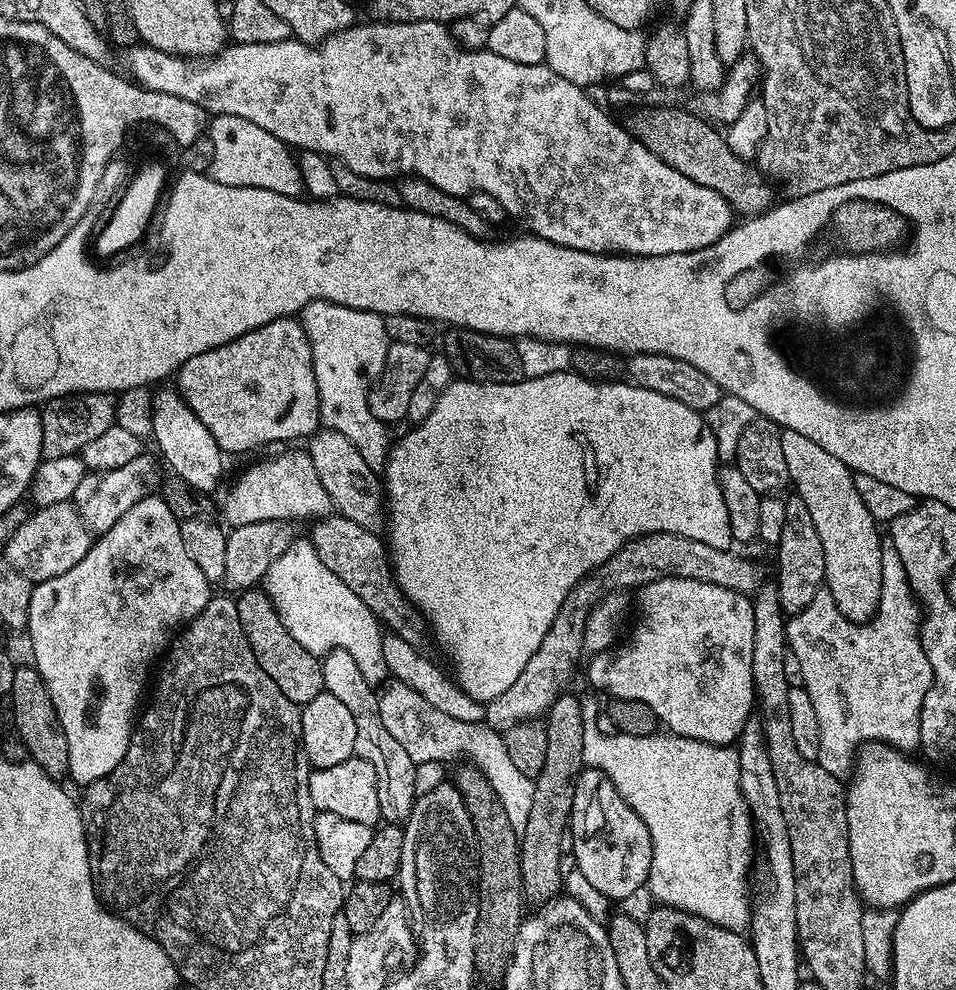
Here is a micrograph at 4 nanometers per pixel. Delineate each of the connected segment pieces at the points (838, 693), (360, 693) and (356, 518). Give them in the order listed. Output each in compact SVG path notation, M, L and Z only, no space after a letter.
M881 539L882 546L882 598L880 609L867 624L853 624L838 610L827 586L814 594L814 602L798 614L788 616L784 632L788 635L790 651L802 666L802 682L810 703L818 714L818 758L816 763L841 778L851 773L858 749L873 742L889 744L908 754L920 746L920 715L922 702L932 689L930 662L922 650L918 601L906 578L902 558L894 550L891 539Z
M335 648L324 655L322 663L325 692L334 694L334 698L342 701L354 717L356 755L370 762L374 766L374 774L378 774L378 810L381 821L403 825L417 798L415 790L417 764L383 726L379 717L377 689L370 682L366 682L366 678L362 678L362 670L358 670L358 662L354 662L354 657L346 654L346 650Z
M317 430L307 444L308 457L310 462L314 462L314 471L322 481L322 490L330 494L333 509L339 515L350 518L350 522L358 522L358 526L379 533L386 524L386 497L377 469L369 466L366 458L358 454L354 442L342 438L342 434L337 432Z

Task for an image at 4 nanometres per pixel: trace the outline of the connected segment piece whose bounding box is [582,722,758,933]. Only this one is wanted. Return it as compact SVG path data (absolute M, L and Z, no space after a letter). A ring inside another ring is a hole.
M588 722L582 735L582 758L589 768L597 768L626 798L628 805L646 822L646 830L650 830L650 842L652 843L652 861L650 862L650 874L646 885L647 891L652 891L652 896L656 899L657 905L666 908L677 908L683 912L694 914L698 918L706 918L706 922L714 922L731 932L743 933L752 922L752 905L750 903L750 881L748 882L748 871L752 868L752 851L757 851L758 837L754 831L752 816L748 812L746 802L742 798L740 789L740 771L738 770L738 754L736 748L723 744L707 744L698 742L694 738L685 736L674 736L671 734L653 734L651 736L621 736L619 734L611 736L602 734L594 722Z

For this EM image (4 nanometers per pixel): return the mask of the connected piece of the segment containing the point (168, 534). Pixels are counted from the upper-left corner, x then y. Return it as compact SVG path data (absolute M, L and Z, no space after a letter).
M160 494L147 496L142 498L142 502L130 505L126 514L122 514L122 518L118 518L118 522L114 522L114 526L110 526L110 530L99 533L98 538L93 539L92 548L86 554L86 558L82 558L82 562L70 566L70 570L66 570L66 574L58 574L49 580L39 581L33 587L30 594L30 614L26 629L28 640L32 643L31 663L42 674L42 678L46 682L46 690L50 690L50 702L54 702L58 722L62 722L62 730L66 734L66 746L70 746L68 776L74 783L80 784L79 786L87 786L98 782L98 778L106 778L106 774L110 774L110 770L114 770L114 766L118 766L118 762L122 762L132 741L134 725L138 720L138 709L141 707L140 695L144 692L144 683L148 680L148 671L151 670L152 663L154 663L154 668L157 661L167 653L177 633L191 624L195 616L202 614L206 602L211 600L214 595L212 588L213 585L206 578L206 574L202 574L202 570L198 570L194 558L190 558L190 554L186 554L186 546L182 542L180 533L180 521L170 510L170 506L166 506L163 495Z

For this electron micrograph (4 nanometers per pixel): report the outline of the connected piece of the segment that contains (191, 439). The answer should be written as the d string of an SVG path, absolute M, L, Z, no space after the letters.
M161 387L152 397L152 418L153 428L151 439L156 439L156 444L160 447L159 455L164 455L163 463L172 467L171 471L175 475L181 476L194 490L215 493L215 488L219 486L220 479L224 476L225 453L221 452L218 442L214 442L214 434L202 426L198 414L190 410L190 406L185 404L184 399L175 387Z

